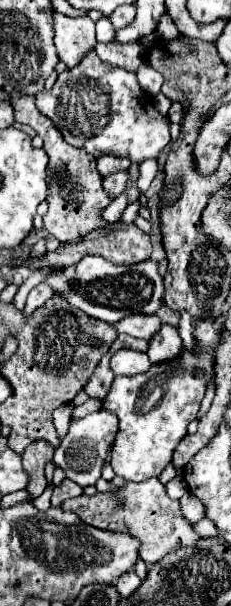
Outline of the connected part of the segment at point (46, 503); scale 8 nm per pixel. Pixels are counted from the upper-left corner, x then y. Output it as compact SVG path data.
M49 483L48 486L50 487L47 487L42 493L42 495L40 495L38 498L36 498L33 501L33 504L35 505L35 507L40 511L46 511L51 507L50 499L55 486L52 483Z

